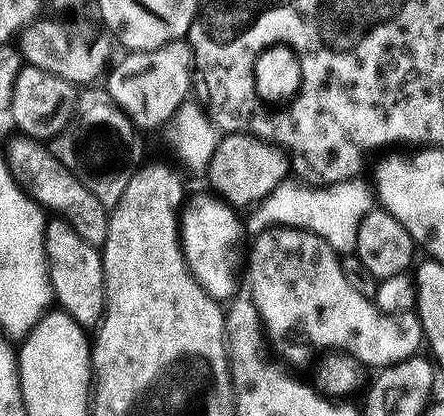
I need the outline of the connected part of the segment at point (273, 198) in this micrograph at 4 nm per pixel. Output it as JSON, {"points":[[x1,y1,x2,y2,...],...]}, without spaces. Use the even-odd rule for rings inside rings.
{"points":[[359,180,313,184,317,186,293,181,281,182,248,211,248,233,256,236,263,230,270,230,272,226,294,226,296,230,310,230,313,234,319,235,339,256,348,255,351,244,356,243,359,224,370,209,370,189,368,192]]}

